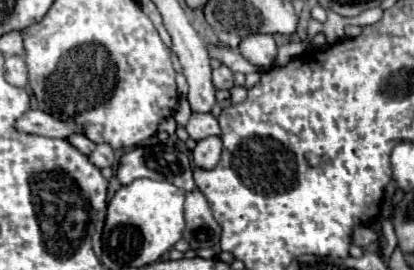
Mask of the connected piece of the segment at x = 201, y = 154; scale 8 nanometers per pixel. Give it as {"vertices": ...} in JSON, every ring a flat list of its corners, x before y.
{"vertices":[[218,135,206,137,206,139,198,141,196,149,192,151,194,165,198,165,198,167,202,167,202,169,212,169,212,167,216,167,218,159,220,159,220,151,222,151,222,139,220,139]]}

